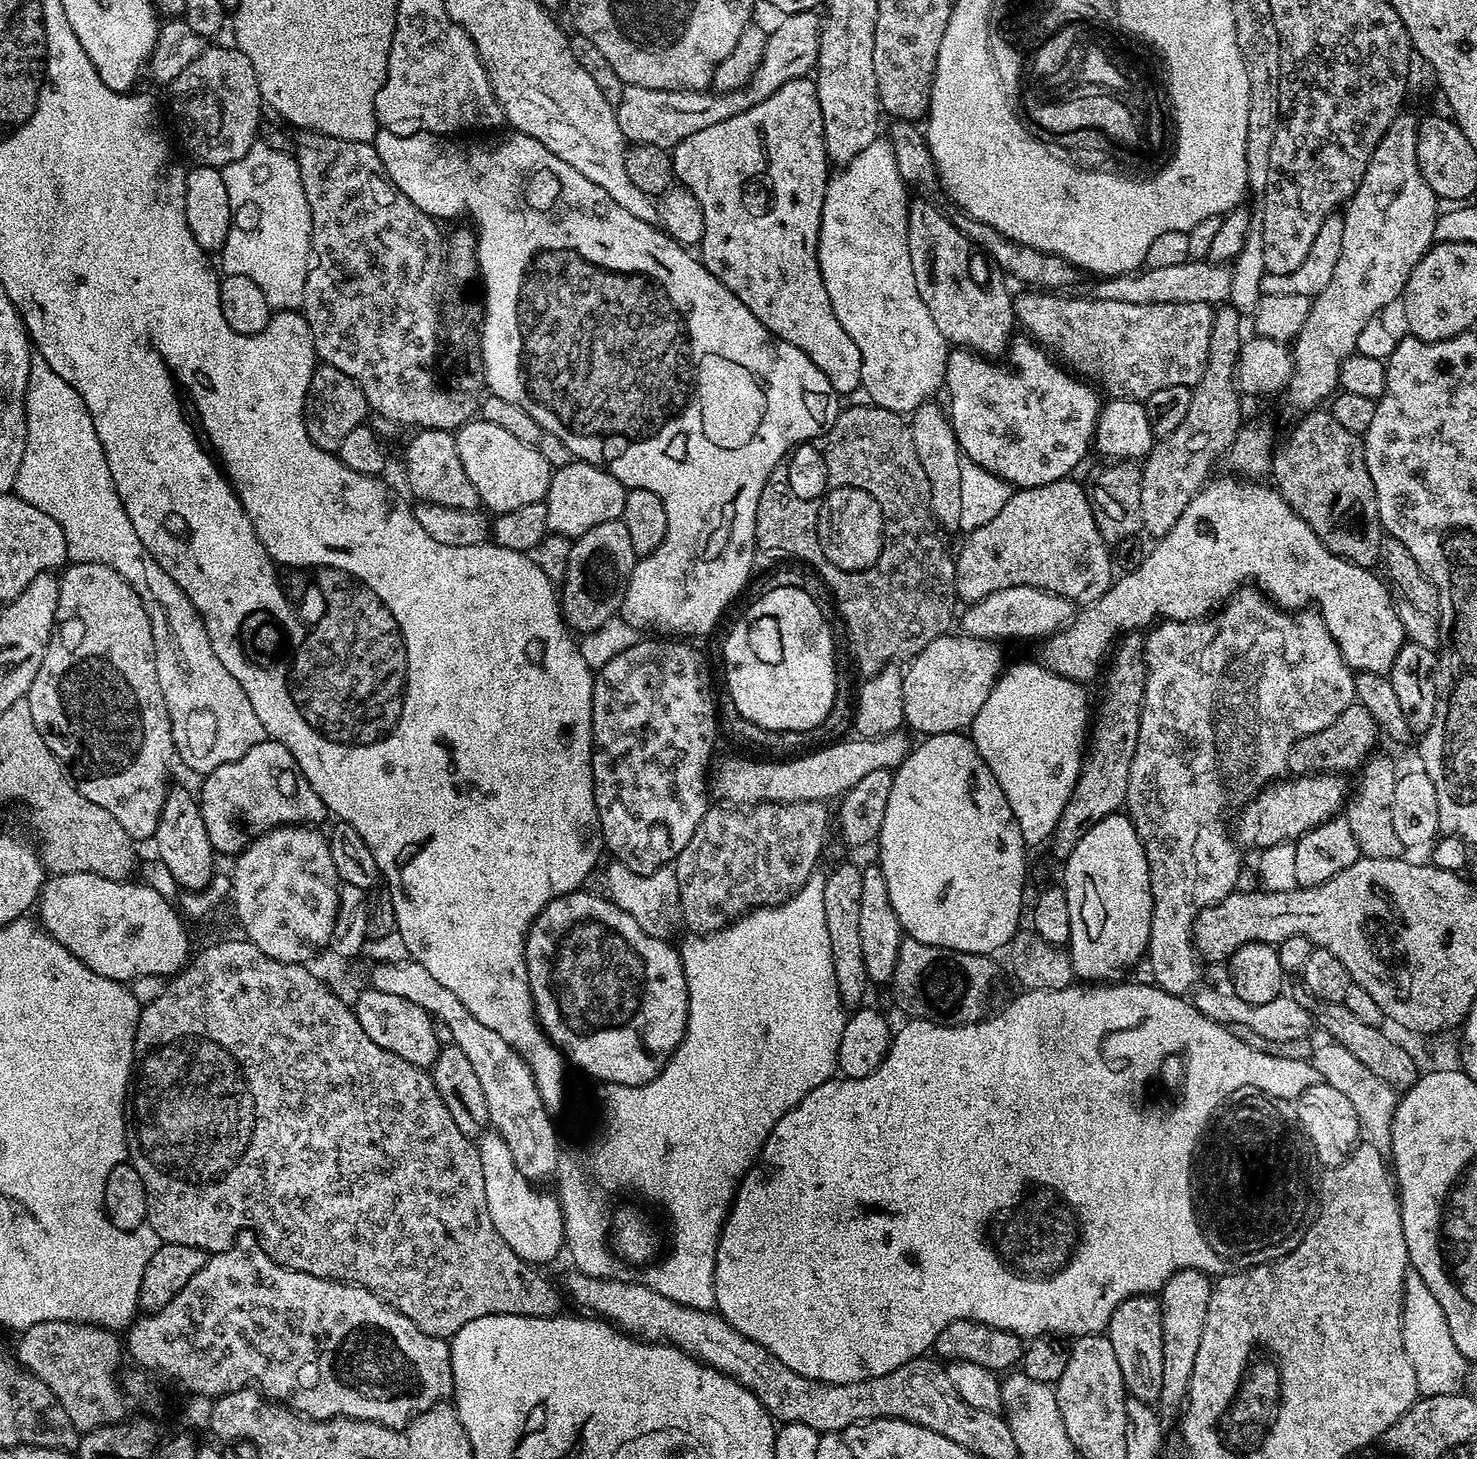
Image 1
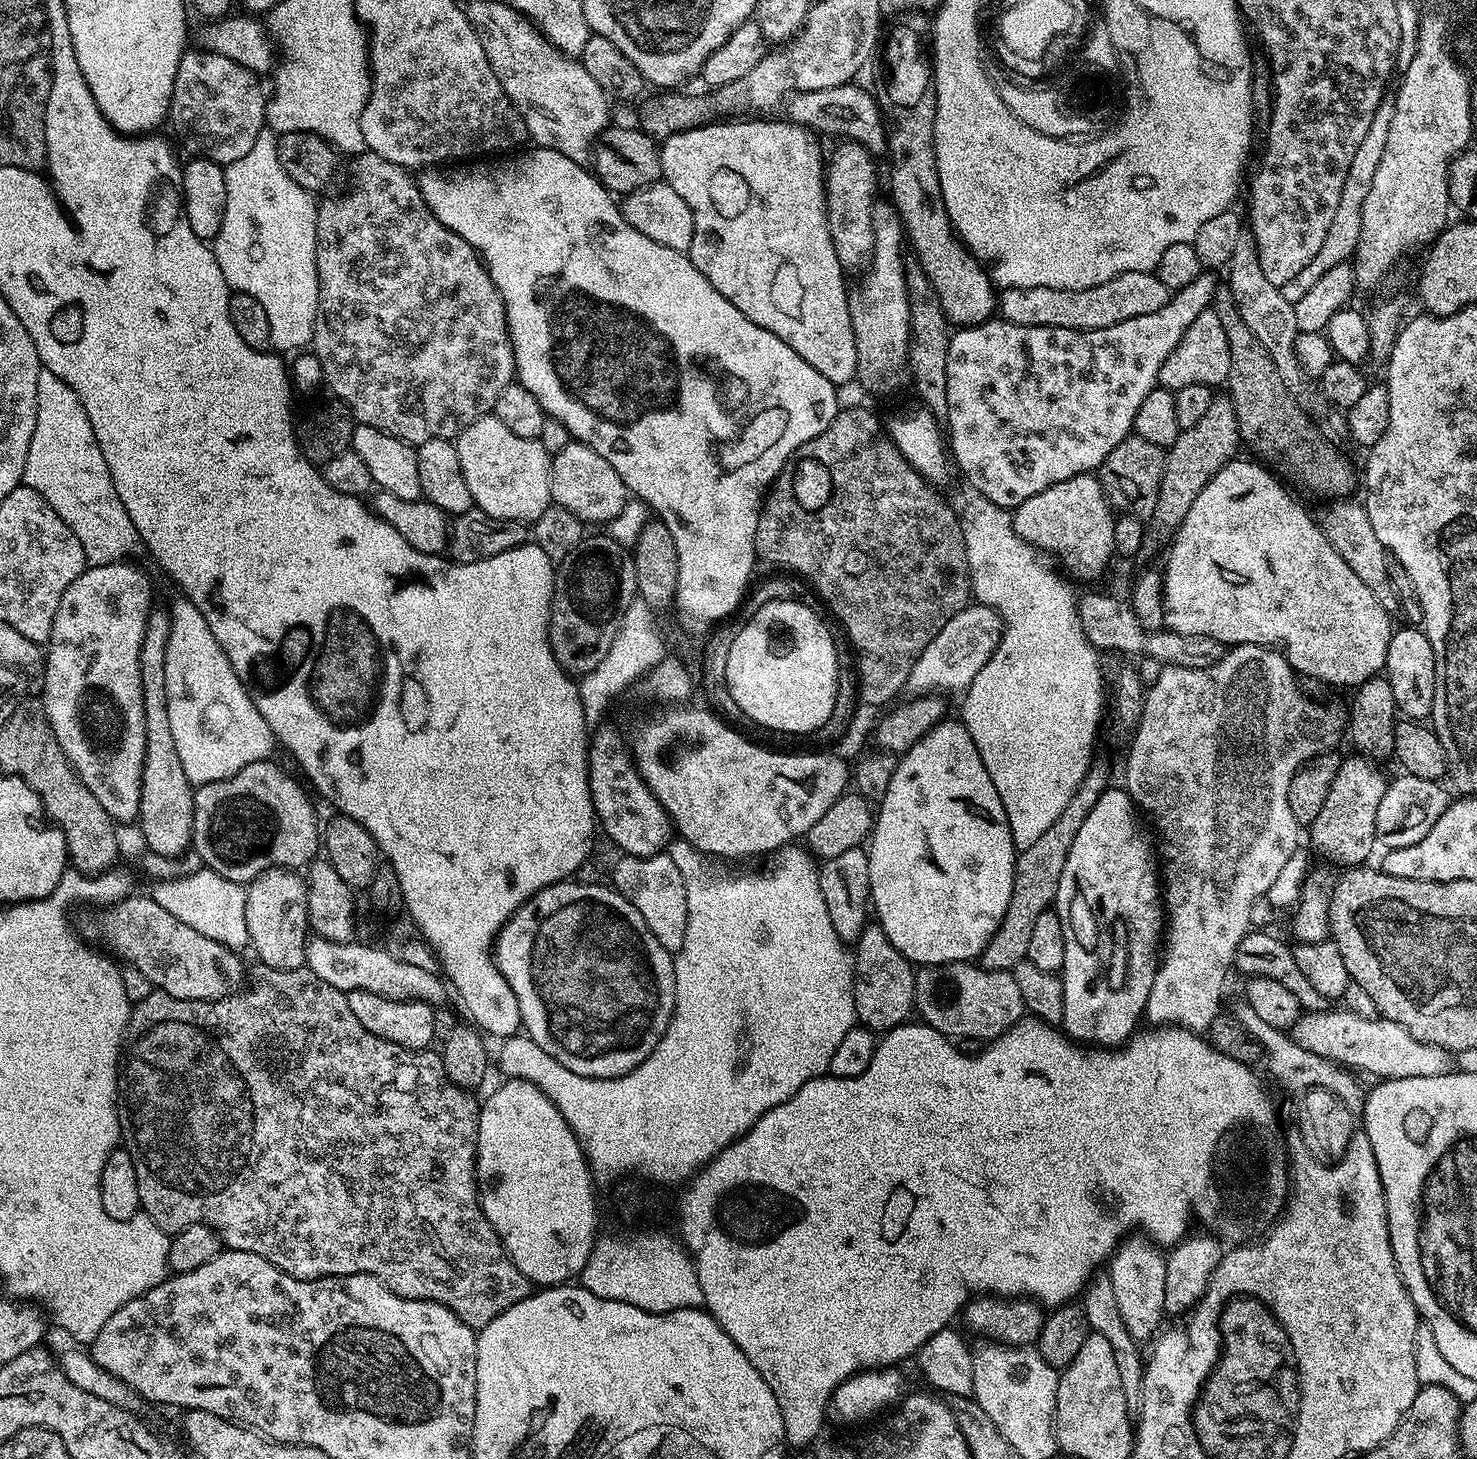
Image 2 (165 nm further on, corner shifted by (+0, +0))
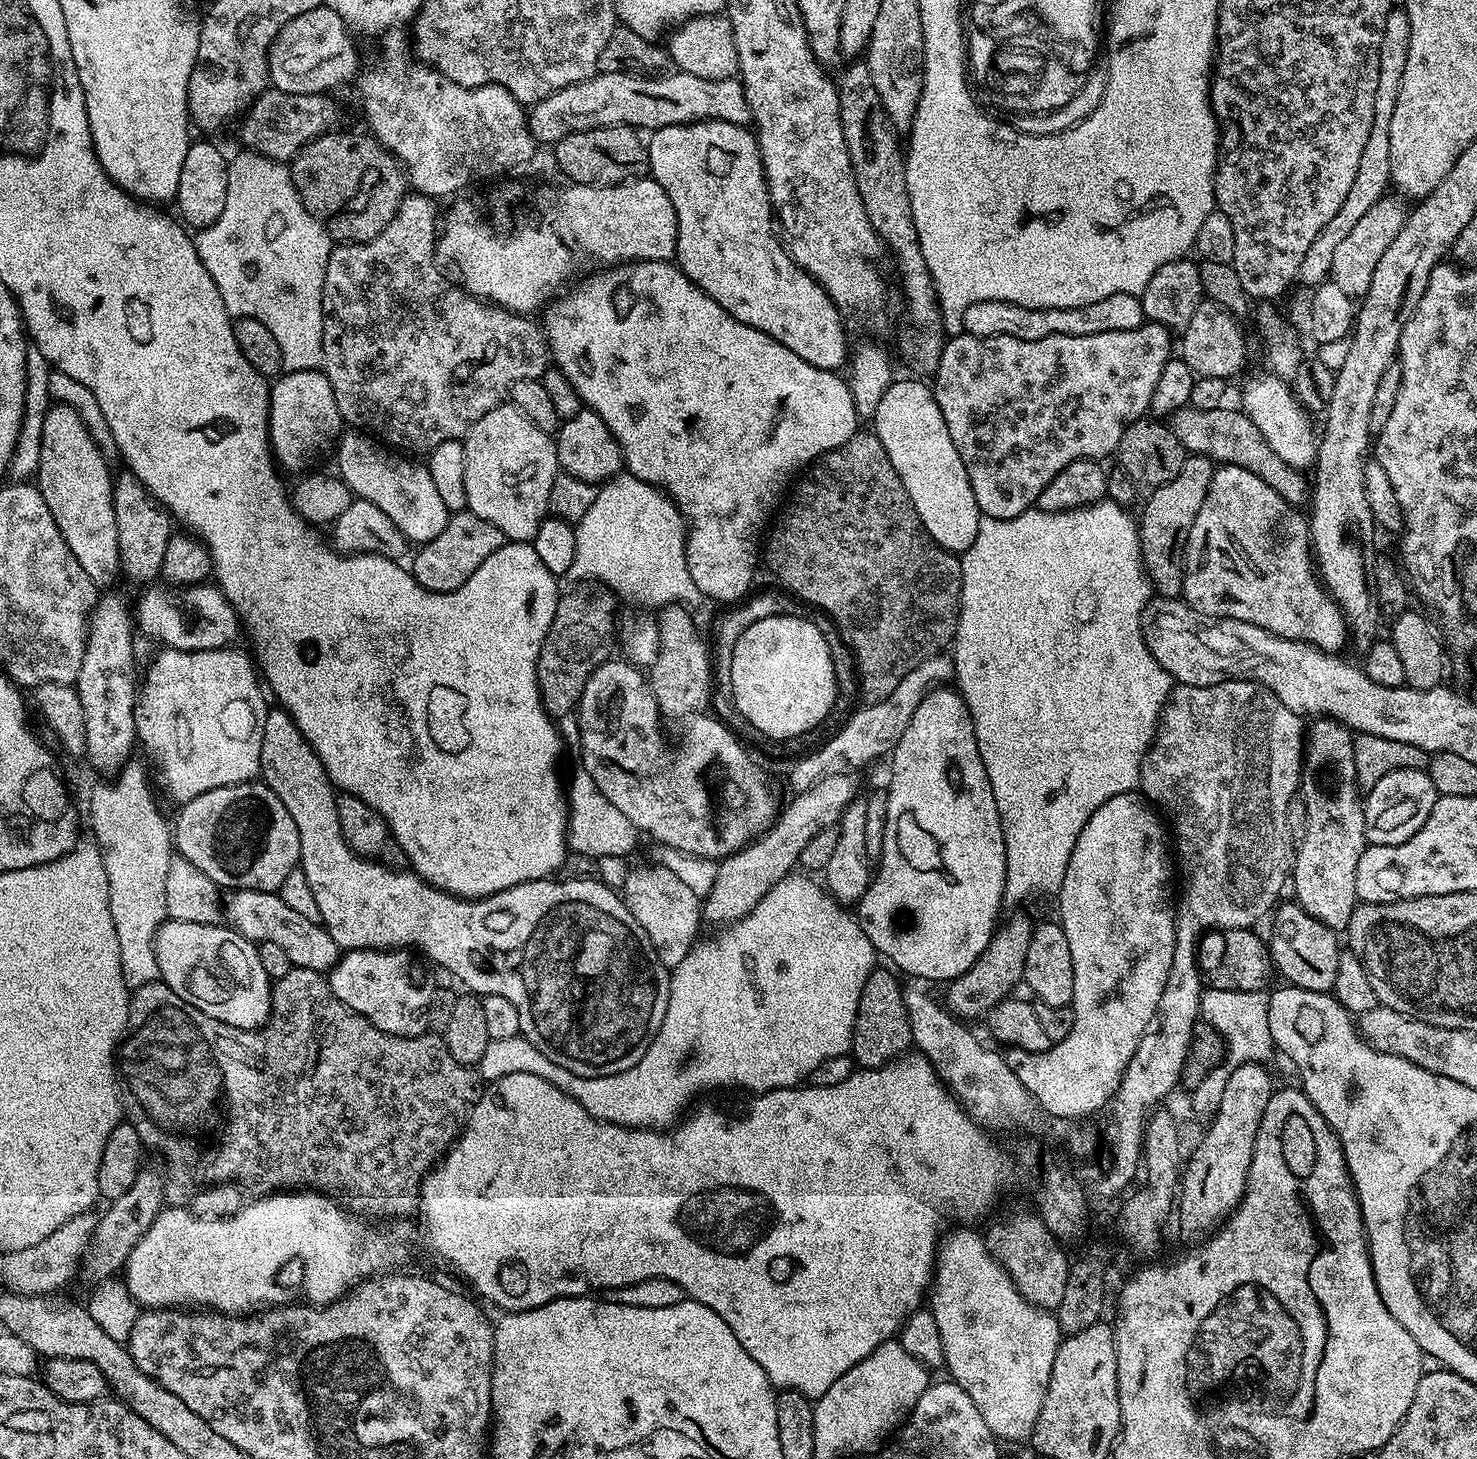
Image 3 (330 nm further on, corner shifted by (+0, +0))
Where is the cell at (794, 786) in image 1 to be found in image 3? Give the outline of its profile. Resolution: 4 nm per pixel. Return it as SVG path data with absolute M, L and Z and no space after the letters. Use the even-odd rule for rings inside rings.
M609 658L605 664L598 666L598 670L594 670L594 674L590 674L586 678L586 686L582 690L582 698L574 713L575 723L580 726L579 763L586 770L586 774L590 774L590 778L594 778L594 786L598 786L598 790L602 794L606 794L606 798L610 802L614 802L614 806L618 806L618 810L622 810L622 814L626 814L626 818L630 818L630 822L637 833L644 834L644 832L649 832L656 844L664 844L667 848L673 848L679 852L689 852L691 856L705 856L708 860L719 862L725 856L734 854L740 848L747 847L757 836L767 832L778 815L776 796L772 793L771 786L768 785L767 774L756 765L755 758L747 752L746 749L748 748L741 743L733 729L712 714L697 715L687 721L688 729L685 730L684 737L680 740L680 745L677 746L676 752L671 752L668 749L667 742L664 741L664 728L660 725L662 723L660 707L656 701L655 694L652 693L651 683L646 679L646 676L640 673L643 671L637 665L624 658L621 658L621 660L616 659ZM716 768L721 768L721 772L716 776L715 788L712 785L712 775L715 774Z

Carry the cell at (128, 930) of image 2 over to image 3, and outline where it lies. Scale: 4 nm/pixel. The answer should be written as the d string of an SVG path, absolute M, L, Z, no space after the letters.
M165 919L154 938L154 958L158 958L160 980L182 1002L190 1002L202 1014L210 1014L218 1022L254 1032L264 1027L272 1015L273 981L262 970L259 947L241 939L235 928L217 922L202 926L198 922Z

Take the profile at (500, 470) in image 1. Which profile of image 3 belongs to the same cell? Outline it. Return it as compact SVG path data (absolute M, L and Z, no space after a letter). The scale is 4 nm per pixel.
M505 402L490 410L490 414L482 414L482 418L470 426L463 441L466 450L467 511L498 526L509 541L531 542L538 534L540 523L549 515L550 486L554 486L554 478L558 475L555 439L549 433L538 430L538 426L534 426L522 410Z

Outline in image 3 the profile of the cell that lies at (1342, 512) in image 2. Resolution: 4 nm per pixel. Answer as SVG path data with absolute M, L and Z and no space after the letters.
M1191 406L1180 408L1169 417L1172 433L1182 442L1185 451L1191 455L1206 456L1215 463L1232 464L1248 469L1270 485L1285 501L1293 506L1303 505L1310 494L1310 482L1299 469L1284 462L1266 442L1264 434L1254 425L1242 409L1221 406L1214 410L1198 410Z

